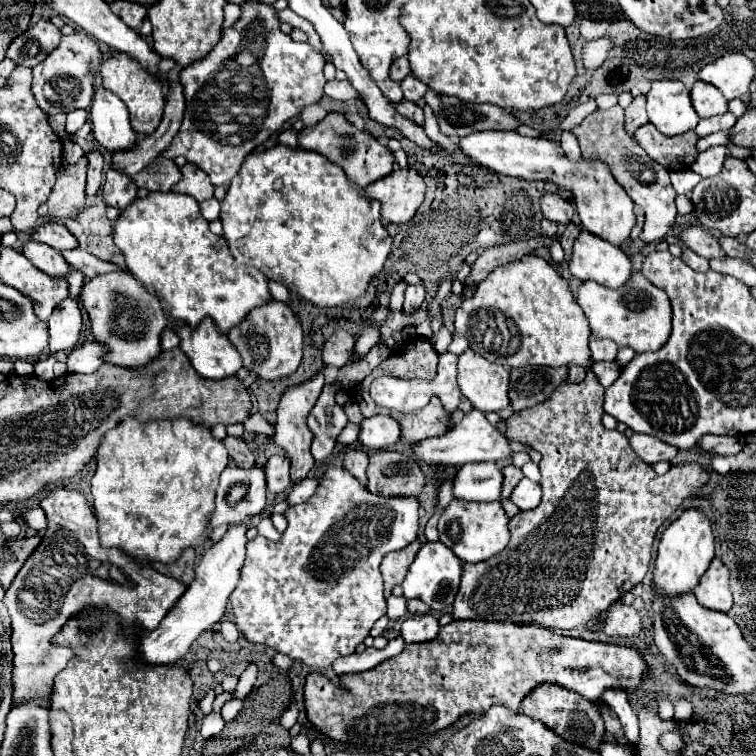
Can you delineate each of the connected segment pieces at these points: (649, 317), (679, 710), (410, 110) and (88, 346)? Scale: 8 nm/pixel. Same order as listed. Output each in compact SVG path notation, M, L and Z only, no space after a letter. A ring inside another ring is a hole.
M636 273L626 287L610 291L594 281L586 281L578 289L578 305L590 321L596 337L612 339L618 347L630 347L636 353L658 351L672 333L672 305L662 289L654 287L642 273Z
M680 698L680 701L674 705L674 723L680 727L682 721L688 721L693 716L691 704L684 698Z
M400 101L398 105L396 105L396 111L400 113L400 115L404 115L406 119L410 119L412 123L416 121L416 123L424 123L424 113L422 113L422 109L416 105L416 103L412 103L412 101Z
M86 341L70 351L68 355L68 371L70 373L94 373L100 365L104 365L104 357L108 355L108 345L100 341Z

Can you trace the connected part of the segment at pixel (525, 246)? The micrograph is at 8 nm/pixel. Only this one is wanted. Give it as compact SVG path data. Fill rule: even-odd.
M538 237L538 239L530 239L530 241L518 241L518 243L508 243L508 245L494 245L490 249L486 249L476 259L476 263L472 265L472 271L470 271L468 279L464 281L464 289L470 289L470 287L478 285L482 279L486 279L486 275L494 267L504 265L504 263L510 263L510 261L516 261L518 257L522 257L526 253L532 253L540 245L550 247L550 243L552 243L552 239Z

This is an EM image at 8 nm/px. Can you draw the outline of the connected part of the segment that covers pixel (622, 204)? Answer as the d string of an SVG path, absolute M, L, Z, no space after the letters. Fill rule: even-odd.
M478 131L468 137L462 137L460 149L470 159L488 167L494 173L514 175L514 177L532 179L532 181L550 181L558 185L560 189L568 191L572 195L572 201L576 205L582 225L590 233L614 245L622 245L622 241L628 239L634 227L634 221L636 221L634 211L632 211L634 203L624 191L624 187L616 183L616 179L610 173L608 163L604 161L584 159L584 157L580 157L578 161L572 161L566 157L560 143L556 143L554 139L526 137L514 131Z

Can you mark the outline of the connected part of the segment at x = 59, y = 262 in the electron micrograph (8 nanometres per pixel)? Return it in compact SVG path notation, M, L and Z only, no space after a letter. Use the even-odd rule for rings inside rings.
M28 241L28 259L46 275L50 277L66 277L70 273L70 265L66 263L66 259L54 251L50 245L38 243L38 241Z

